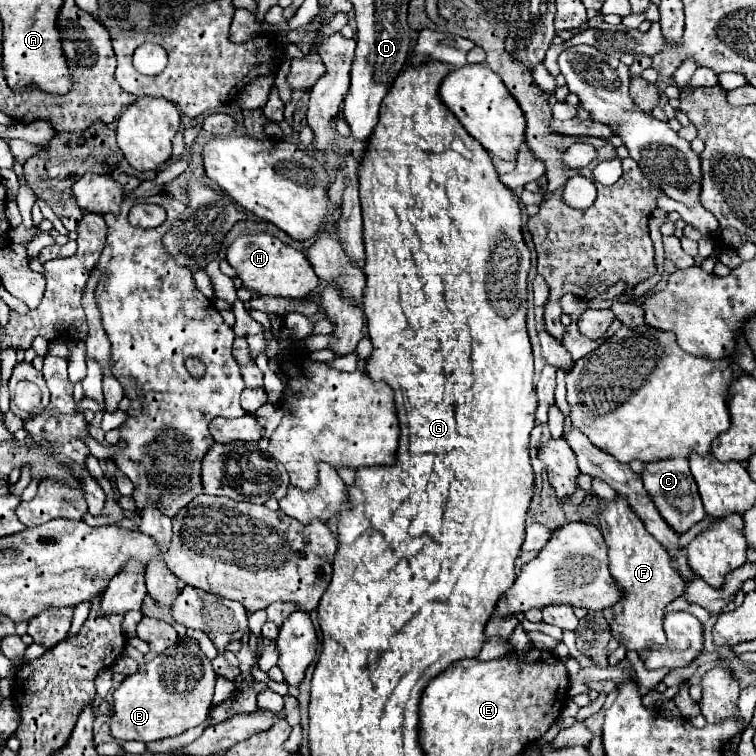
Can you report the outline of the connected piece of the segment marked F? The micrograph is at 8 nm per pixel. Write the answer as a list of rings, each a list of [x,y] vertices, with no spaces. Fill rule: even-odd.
[[[617,494],[613,500],[605,500],[603,510],[599,512],[599,528],[609,546],[611,576],[625,590],[623,600],[613,606],[615,622],[611,632],[627,650],[641,652],[653,644],[665,644],[665,632],[661,626],[663,612],[669,602],[683,594],[683,578],[671,566],[667,550],[645,530],[645,524],[637,518],[625,496]]]

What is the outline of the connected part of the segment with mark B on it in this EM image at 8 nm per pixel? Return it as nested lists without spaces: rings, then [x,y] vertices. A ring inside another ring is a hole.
[[[165,650],[127,676],[113,692],[111,734],[121,740],[153,742],[205,722],[215,688],[211,660],[201,650]]]

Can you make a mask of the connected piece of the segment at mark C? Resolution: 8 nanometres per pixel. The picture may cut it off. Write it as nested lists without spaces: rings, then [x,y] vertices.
[[[669,458],[669,460],[657,460],[657,462],[649,462],[645,464],[643,472],[643,486],[645,490],[651,494],[657,510],[661,512],[661,516],[665,518],[665,522],[669,522],[669,526],[683,534],[687,532],[693,524],[701,522],[707,514],[703,510],[701,498],[699,498],[699,490],[697,484],[689,472],[689,464],[685,458]]]

